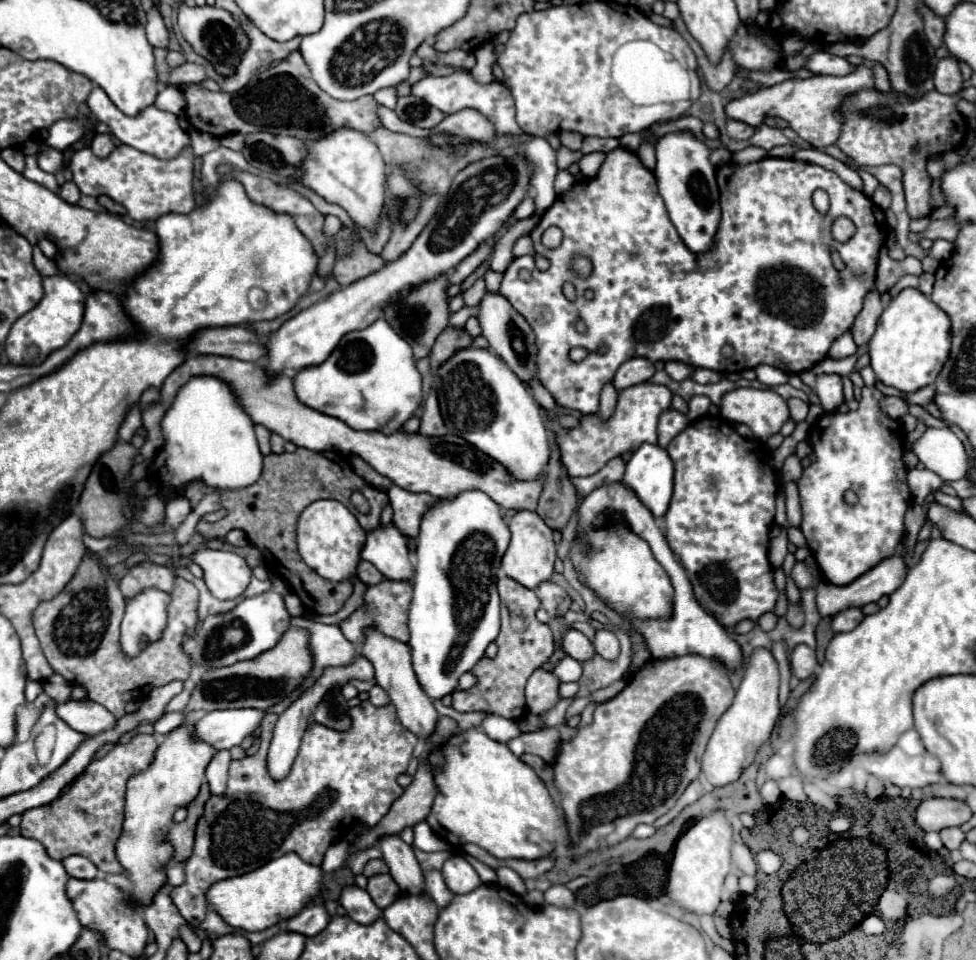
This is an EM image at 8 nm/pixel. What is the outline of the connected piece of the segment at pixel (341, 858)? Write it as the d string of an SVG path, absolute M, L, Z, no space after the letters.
M341 839L341 841L335 841L327 853L325 853L325 859L323 859L323 871L337 871L349 857L349 849L351 849L351 841L349 839Z

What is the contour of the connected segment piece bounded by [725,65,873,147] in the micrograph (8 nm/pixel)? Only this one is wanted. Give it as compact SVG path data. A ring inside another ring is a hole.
M859 65L857 71L845 77L831 77L831 75L815 75L809 79L793 77L773 87L765 87L755 93L729 101L725 107L725 115L729 115L729 119L751 125L753 129L761 127L765 117L781 117L801 139L809 141L813 147L827 147L833 145L841 133L841 115L837 109L843 97L863 87L873 87L873 71L869 65Z

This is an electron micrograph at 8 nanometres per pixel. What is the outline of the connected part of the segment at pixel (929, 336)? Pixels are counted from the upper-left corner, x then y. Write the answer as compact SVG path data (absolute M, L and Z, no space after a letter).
M903 289L893 297L891 305L883 311L877 331L869 341L869 357L875 377L903 393L913 393L931 385L951 349L951 321L949 317L921 291Z

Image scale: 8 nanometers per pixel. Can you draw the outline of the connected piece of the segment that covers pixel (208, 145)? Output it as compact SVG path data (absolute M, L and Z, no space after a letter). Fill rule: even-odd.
M189 129L189 137L191 137L191 147L193 147L197 157L201 157L203 153L213 151L213 149L217 149L221 145L217 137L201 133L201 131L195 131L195 129Z

